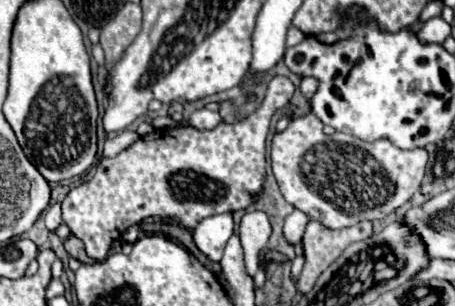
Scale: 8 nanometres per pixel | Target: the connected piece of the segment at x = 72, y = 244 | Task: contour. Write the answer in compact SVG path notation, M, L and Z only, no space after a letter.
M70 235L70 237L64 241L64 247L66 247L66 251L68 251L72 257L76 257L80 263L94 263L94 261L84 253L84 243L82 243L76 235Z

